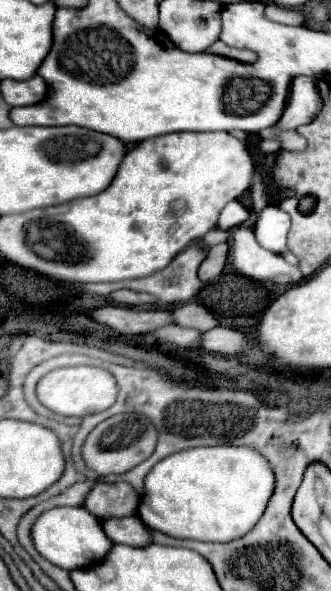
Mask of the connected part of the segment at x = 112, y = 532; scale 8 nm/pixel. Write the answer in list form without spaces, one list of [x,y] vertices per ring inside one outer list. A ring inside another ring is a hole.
[[[116,518],[116,520],[106,520],[104,532],[114,544],[124,544],[124,546],[134,546],[134,548],[144,548],[152,544],[152,532],[146,528],[146,524],[138,518]]]

